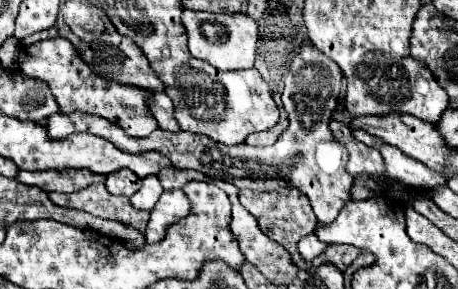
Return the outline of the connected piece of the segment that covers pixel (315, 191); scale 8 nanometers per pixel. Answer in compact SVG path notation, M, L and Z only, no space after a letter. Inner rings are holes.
M313 46L301 48L299 54L291 62L291 70L285 78L285 88L281 94L283 108L289 114L289 126L281 134L279 142L265 148L253 148L247 144L225 146L225 144L213 142L211 138L203 134L193 134L185 130L171 132L171 130L161 130L161 128L149 134L149 138L133 138L133 136L127 136L125 130L121 130L121 126L105 118L89 116L81 112L73 112L73 114L57 112L49 116L47 132L51 138L65 138L75 132L91 132L95 136L109 140L121 152L129 152L129 154L155 150L155 152L165 154L173 162L175 168L199 170L207 174L209 178L227 180L235 184L237 188L249 188L255 192L277 190L279 186L291 184L309 196L317 220L321 224L329 224L333 222L333 218L337 218L345 202L351 200L349 188L353 184L353 178L345 170L347 150L333 138L329 130L329 120L337 106L337 98L341 90L341 78L343 74L339 66L335 66L333 60L329 60L325 54L321 54Z

